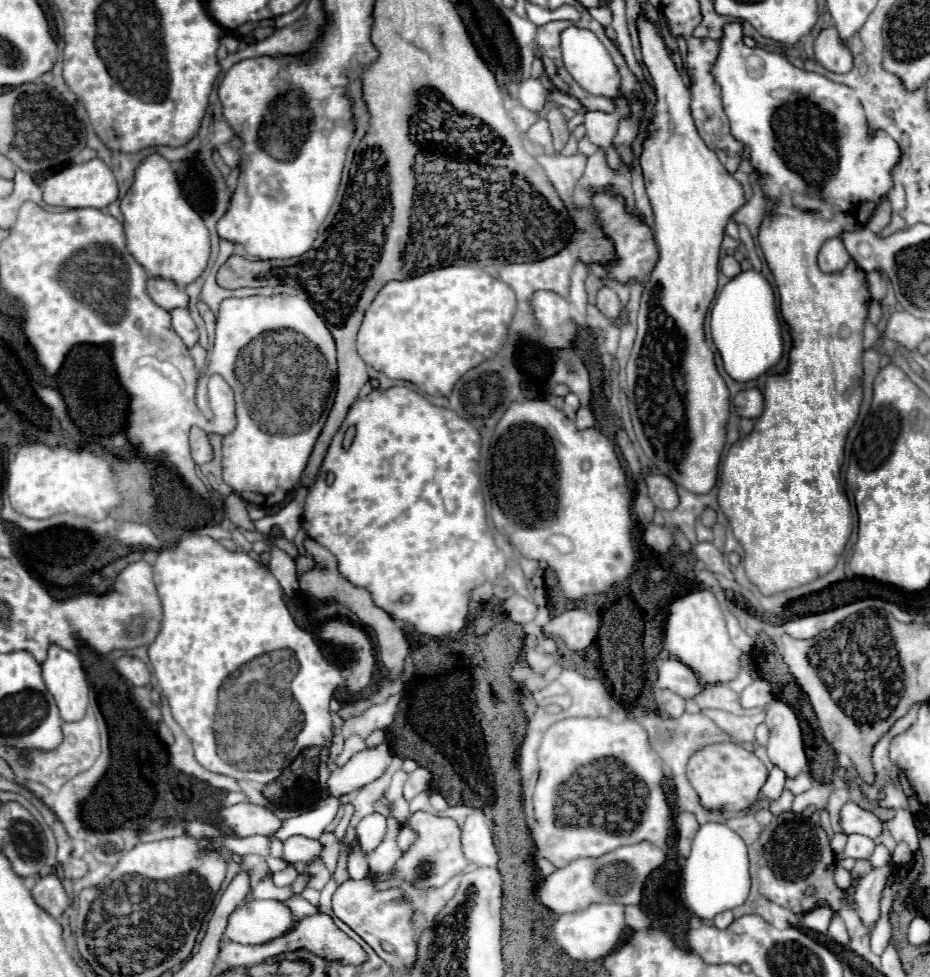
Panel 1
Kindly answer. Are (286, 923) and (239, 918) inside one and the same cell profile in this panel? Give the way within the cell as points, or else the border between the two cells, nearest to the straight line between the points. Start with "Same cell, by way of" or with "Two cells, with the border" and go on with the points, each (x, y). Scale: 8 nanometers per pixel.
Same cell, by way of (262, 919)

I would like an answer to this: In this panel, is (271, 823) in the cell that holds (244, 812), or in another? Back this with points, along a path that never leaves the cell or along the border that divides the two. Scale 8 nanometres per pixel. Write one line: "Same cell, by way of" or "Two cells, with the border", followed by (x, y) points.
Same cell, by way of (255, 820)

